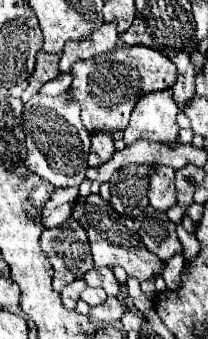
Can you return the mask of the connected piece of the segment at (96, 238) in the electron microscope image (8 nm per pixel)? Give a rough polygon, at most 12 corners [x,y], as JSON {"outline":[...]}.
{"outline":[[90,194],[72,216],[88,230],[96,268],[138,280],[162,274],[132,218]]}

